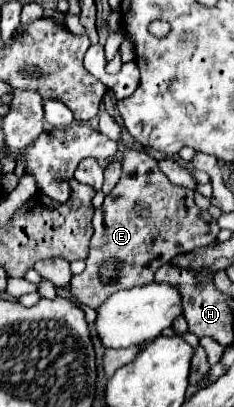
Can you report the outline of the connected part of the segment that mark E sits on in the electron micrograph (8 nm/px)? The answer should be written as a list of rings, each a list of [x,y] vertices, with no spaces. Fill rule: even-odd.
[[[128,149],[122,155],[122,177],[116,189],[104,199],[102,207],[96,209],[92,225],[94,235],[90,241],[90,255],[86,259],[86,269],[80,275],[74,275],[70,281],[70,291],[88,307],[98,309],[112,293],[120,289],[132,289],[142,287],[154,281],[154,271],[160,269],[160,265],[168,263],[176,253],[188,253],[192,249],[198,249],[200,245],[210,245],[218,237],[218,223],[216,219],[196,207],[194,203],[194,191],[178,187],[168,181],[168,177],[158,169],[158,161],[144,151]]]

